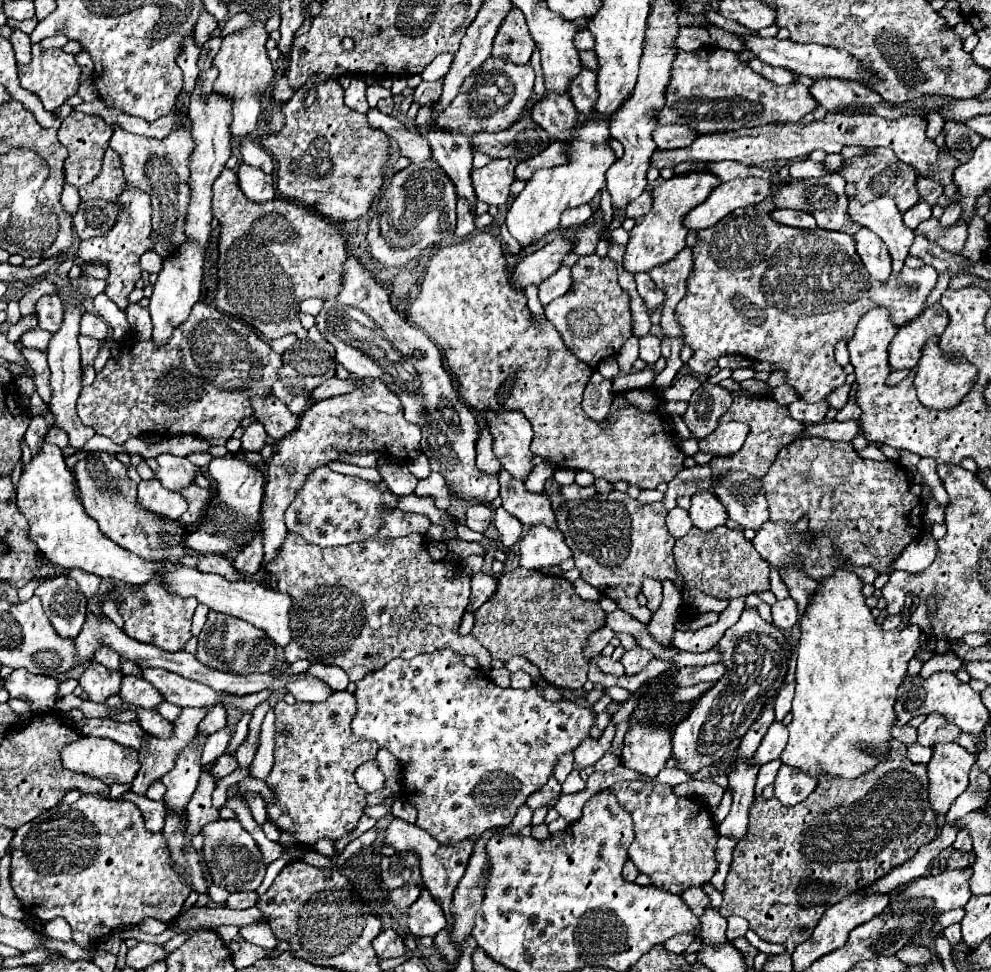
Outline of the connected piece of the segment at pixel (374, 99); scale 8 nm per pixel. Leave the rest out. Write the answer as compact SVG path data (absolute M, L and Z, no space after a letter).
M380 84L367 86L366 97L370 108L375 108L380 99L392 97L391 89L386 89Z

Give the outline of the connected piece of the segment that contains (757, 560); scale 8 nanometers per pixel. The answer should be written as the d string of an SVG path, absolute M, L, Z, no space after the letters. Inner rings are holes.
M719 526L711 532L703 532L699 528L693 528L687 536L677 540L673 552L679 576L683 576L685 580L683 594L689 588L701 588L715 598L731 600L769 590L769 564L757 554L753 544L743 538L741 530Z

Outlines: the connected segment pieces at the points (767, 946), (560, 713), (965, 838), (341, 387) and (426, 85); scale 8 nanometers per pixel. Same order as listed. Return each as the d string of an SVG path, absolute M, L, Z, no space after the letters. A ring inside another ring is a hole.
M752 930L747 931L745 938L752 946L758 949L758 951L763 952L766 955L779 955L786 951L786 947L783 946L783 944L765 942Z
M451 648L419 654L411 660L391 660L357 684L357 716L351 722L355 736L375 740L397 756L403 768L403 800L417 808L417 826L441 844L455 844L463 836L509 826L527 796L539 790L553 774L561 754L571 752L589 736L595 716L587 708L561 700L551 704L533 686L529 692L495 686L481 668L467 668L463 656Z
M957 832L957 840L953 842L953 848L961 854L967 854L973 850L973 842L971 842L971 836L967 832Z
M337 376L323 382L319 388L315 388L315 392L311 392L311 402L319 402L319 400L327 400L327 396L337 396L343 392L349 392L351 388L361 388L363 384L357 378L349 378L349 380L339 380Z
M435 80L435 82L421 82L417 88L415 88L415 102L419 102L421 106L423 104L431 104L431 102L437 102L439 96L441 96L441 90L443 90L443 84L441 80Z

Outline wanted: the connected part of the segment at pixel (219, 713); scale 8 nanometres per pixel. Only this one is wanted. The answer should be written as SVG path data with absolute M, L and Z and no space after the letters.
M213 708L205 718L203 718L203 722L199 724L199 730L201 732L207 732L207 734L213 734L213 732L217 732L217 730L221 730L221 728L225 728L225 724L227 724L227 712L225 712L225 708Z

